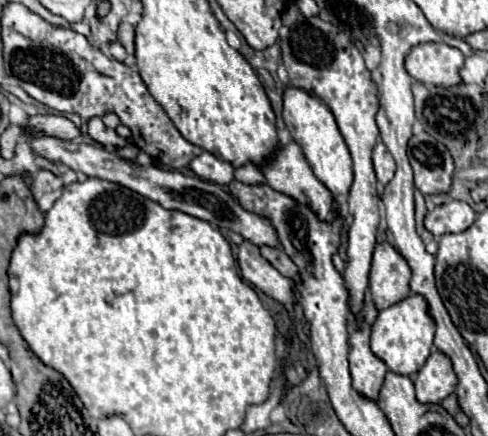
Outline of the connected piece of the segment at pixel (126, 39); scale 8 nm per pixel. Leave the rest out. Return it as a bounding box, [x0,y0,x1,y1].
[118,22,134,56]

